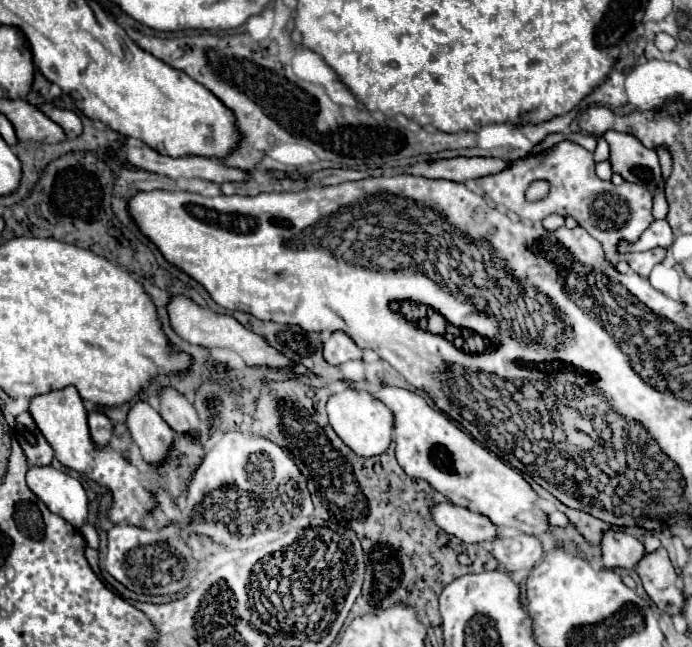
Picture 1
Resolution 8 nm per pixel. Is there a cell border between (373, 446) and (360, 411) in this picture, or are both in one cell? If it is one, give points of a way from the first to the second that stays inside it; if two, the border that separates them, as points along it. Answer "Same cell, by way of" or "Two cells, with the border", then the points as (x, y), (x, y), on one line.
Same cell, by way of (365, 429)

